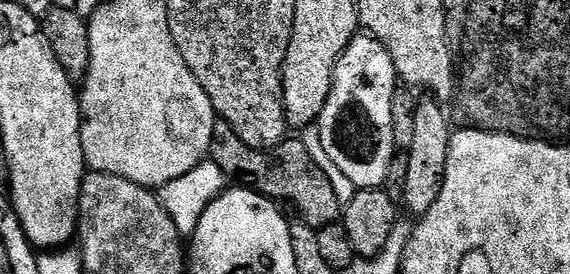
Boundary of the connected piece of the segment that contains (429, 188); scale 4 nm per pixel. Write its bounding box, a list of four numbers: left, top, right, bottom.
[399,98,451,218]

